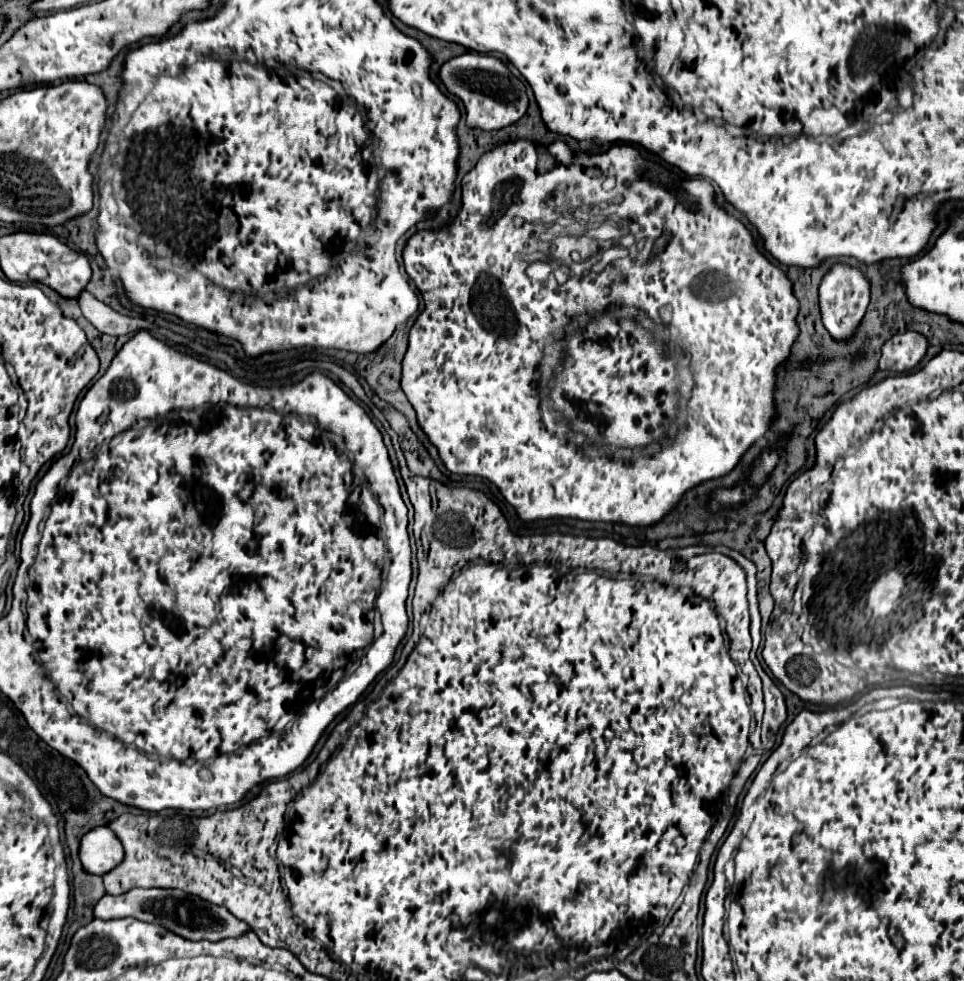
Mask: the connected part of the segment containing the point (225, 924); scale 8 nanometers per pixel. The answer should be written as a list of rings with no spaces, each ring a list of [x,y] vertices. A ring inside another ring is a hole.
[[[132,888],[130,892],[110,896],[104,894],[94,904],[94,918],[114,920],[114,918],[136,918],[142,922],[152,922],[168,928],[174,934],[180,934],[188,940],[222,940],[230,936],[240,936],[248,932],[248,924],[234,918],[224,906],[210,904],[198,896],[190,896],[176,888]]]

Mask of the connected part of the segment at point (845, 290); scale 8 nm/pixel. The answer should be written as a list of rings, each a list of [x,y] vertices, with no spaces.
[[[834,266],[820,284],[820,310],[822,310],[822,322],[826,330],[836,338],[842,340],[850,334],[854,334],[858,322],[862,320],[866,306],[870,302],[870,284],[864,278],[864,274],[858,268],[850,266]]]

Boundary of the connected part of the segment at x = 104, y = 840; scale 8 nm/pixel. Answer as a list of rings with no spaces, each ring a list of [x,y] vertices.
[[[98,826],[80,840],[80,862],[86,872],[102,876],[122,860],[122,844],[106,826]]]

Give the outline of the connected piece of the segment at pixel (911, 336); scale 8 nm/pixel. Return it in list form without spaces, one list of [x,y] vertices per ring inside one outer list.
[[[904,332],[892,336],[882,346],[882,358],[880,358],[880,370],[894,370],[894,372],[906,372],[912,370],[926,354],[928,340],[920,332]]]

